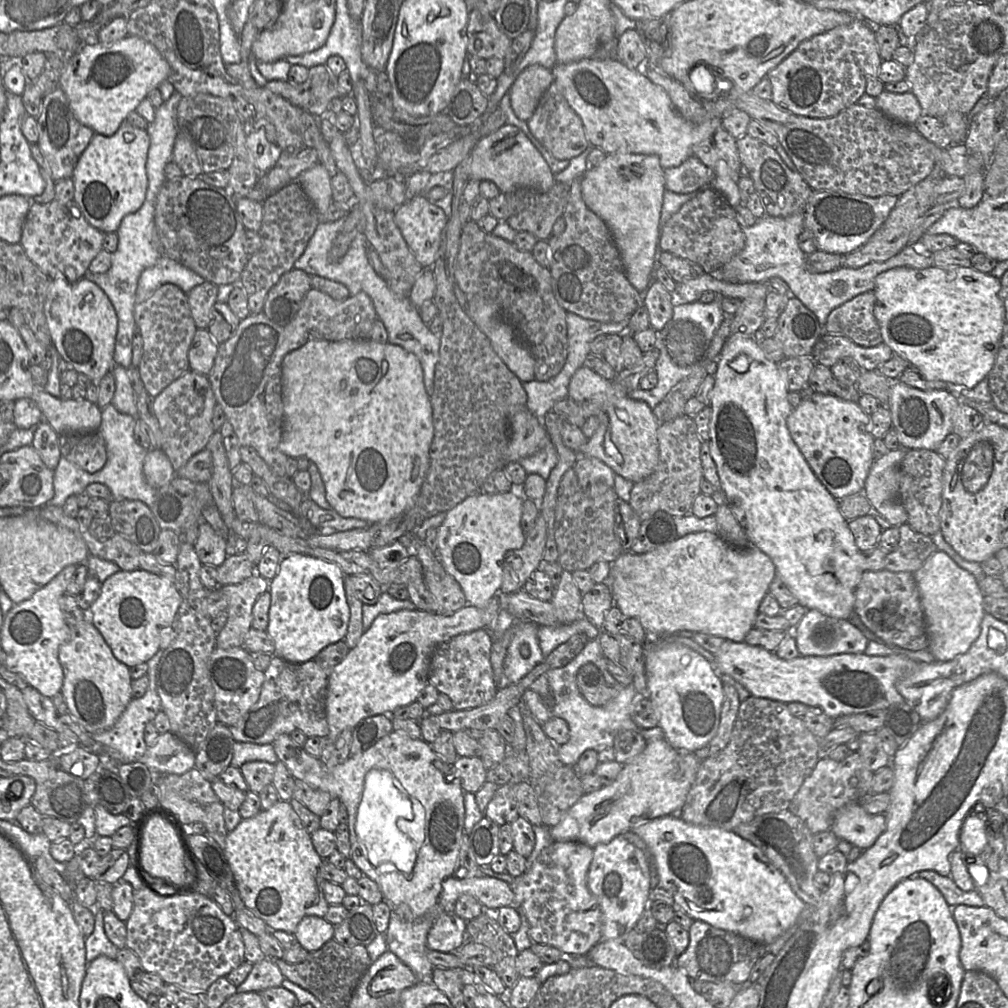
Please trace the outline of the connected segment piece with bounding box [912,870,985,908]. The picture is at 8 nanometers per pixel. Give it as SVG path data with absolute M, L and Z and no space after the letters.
M923 870L914 873L912 877L921 877L932 883L942 893L946 902L952 908L957 905L985 906L984 900L977 890L963 891L955 884L950 876L942 876L933 870Z

